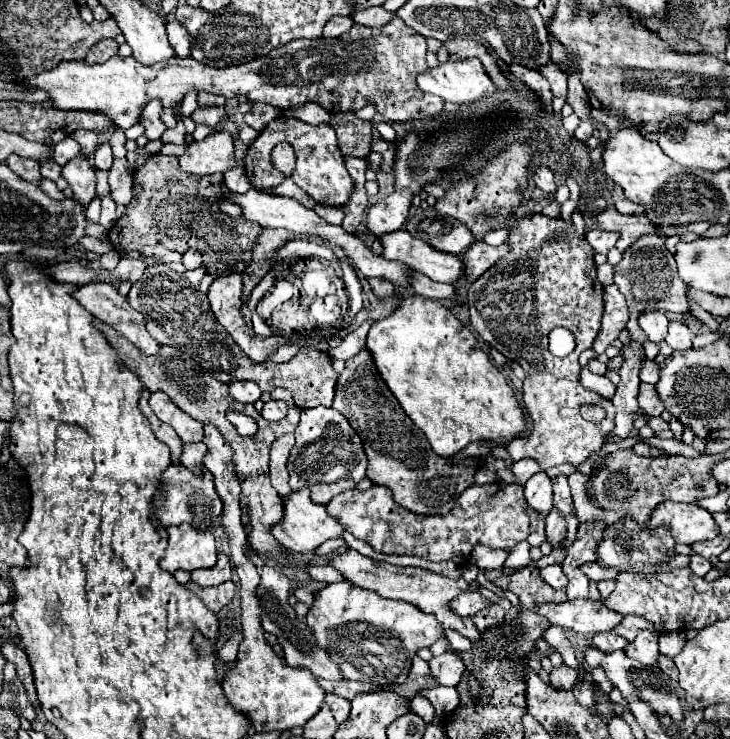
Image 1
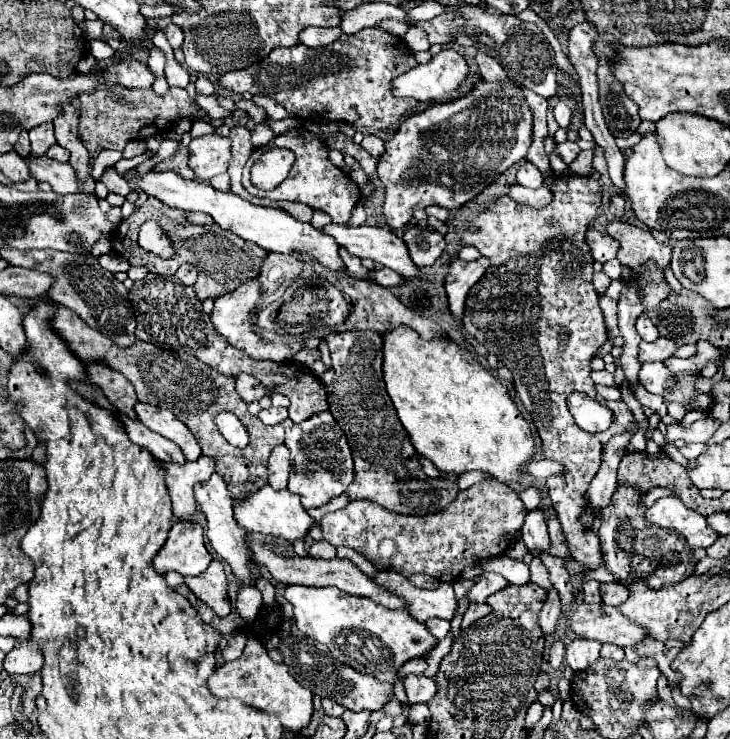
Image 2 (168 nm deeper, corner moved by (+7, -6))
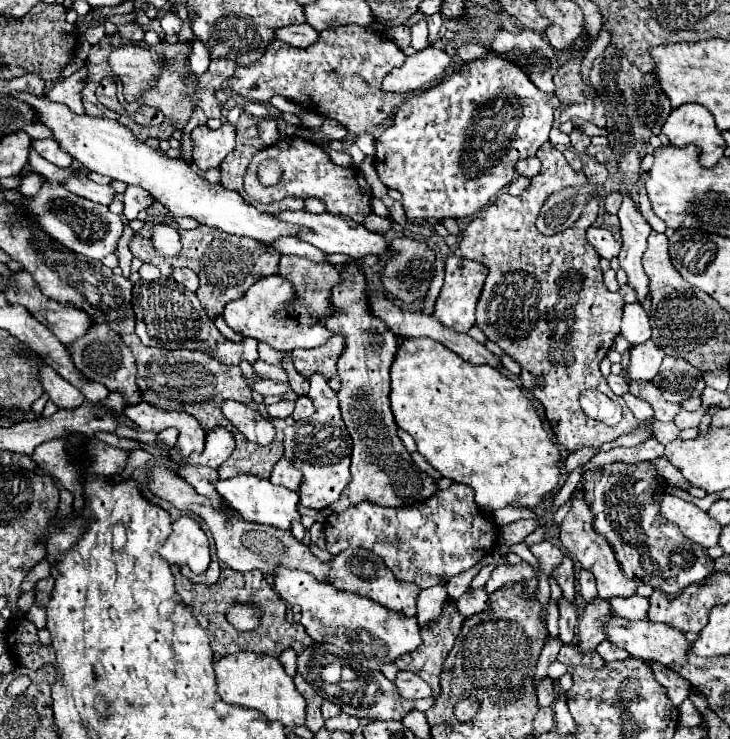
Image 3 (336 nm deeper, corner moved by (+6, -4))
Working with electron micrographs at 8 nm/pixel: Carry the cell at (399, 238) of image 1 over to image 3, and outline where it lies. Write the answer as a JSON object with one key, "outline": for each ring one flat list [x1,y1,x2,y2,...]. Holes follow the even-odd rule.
{"outline":[[277,210,273,212,273,216,285,220,285,222,291,222,291,224,297,224,301,230,305,228,307,232,299,232,297,238,303,240,303,242,309,242,313,244,315,248,327,252,327,254,345,254,345,256,351,256,351,258,363,258,367,254,375,254,375,256,389,256,389,248,387,248,387,242,381,234,375,234,375,232,369,232,363,224,357,224,353,222,351,218,347,216,335,216,335,214,329,214,329,212,321,212,321,214,311,214,309,210]]}

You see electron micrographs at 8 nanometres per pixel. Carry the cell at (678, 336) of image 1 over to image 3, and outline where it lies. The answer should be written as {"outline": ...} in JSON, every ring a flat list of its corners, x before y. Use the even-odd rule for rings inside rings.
{"outline":[[651,340,631,346,631,360,629,366,625,368,625,374,629,380,653,380,655,374,659,372,661,360,663,360,663,350,655,346]]}

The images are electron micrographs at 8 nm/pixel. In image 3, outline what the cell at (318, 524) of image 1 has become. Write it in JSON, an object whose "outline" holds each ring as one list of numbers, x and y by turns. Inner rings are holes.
{"outline":[[239,474,235,478,227,478,227,480,219,480,217,482,217,492,221,494,223,500,227,500,229,506,233,506,239,514,243,514,245,520,251,522,261,522,261,524,269,524,281,530,289,530,293,520,299,520,299,512,297,512,297,504,299,504,299,494,283,488,283,486,275,486,265,478,259,476,251,476,251,474]]}

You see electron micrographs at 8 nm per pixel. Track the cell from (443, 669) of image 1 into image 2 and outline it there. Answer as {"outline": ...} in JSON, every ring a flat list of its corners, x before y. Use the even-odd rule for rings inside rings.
{"outline":[[408,674,404,678,404,688,406,688,406,696,412,704,428,702,438,692,438,684,432,678,424,676,424,674,420,674,420,676]]}

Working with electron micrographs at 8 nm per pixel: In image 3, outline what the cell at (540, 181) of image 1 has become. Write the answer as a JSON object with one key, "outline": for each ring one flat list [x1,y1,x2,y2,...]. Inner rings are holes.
{"outline":[[535,156,517,160,517,164,515,164,515,172,521,174,521,176,527,176,527,178,539,174,539,168,541,168,541,162,539,162,539,158,535,158]]}

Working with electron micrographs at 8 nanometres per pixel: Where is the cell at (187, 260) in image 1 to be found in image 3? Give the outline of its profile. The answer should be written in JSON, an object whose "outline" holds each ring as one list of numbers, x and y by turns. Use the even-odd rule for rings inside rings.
{"outline":[[179,268,179,270,173,270,171,278,173,278,175,282,183,284,183,286,185,286,187,290,191,290,191,292,195,292,195,290,199,288,199,278,197,278,197,274,195,274,193,270,189,270,189,268]]}

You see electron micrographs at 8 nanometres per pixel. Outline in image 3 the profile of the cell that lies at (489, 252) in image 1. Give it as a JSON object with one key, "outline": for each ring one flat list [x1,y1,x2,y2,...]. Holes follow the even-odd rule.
{"outline":[[449,256,445,262,445,284,435,302,433,316,447,328,453,328,457,332,467,332,475,324,475,306,483,290,485,278,487,278,487,268,483,264,459,256]]}

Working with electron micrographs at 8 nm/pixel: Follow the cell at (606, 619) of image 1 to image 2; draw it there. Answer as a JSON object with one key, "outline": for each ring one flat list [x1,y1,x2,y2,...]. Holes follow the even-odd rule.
{"outline":[[578,604,568,616,568,628,578,638,608,642,616,646,632,646,646,636,644,628,630,624,614,606,608,604]]}

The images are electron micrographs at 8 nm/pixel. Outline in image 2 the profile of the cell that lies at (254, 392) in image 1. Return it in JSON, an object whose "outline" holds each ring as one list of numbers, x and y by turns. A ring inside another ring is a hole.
{"outline":[[240,374,236,378,236,392,240,394,240,398,244,402,254,402,254,400,260,400,262,396,266,396,268,392,264,390,264,386,250,374]]}

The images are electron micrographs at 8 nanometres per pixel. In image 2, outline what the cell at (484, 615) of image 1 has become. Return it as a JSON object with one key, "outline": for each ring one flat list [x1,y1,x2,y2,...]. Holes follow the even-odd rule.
{"outline":[[470,602,468,604,468,610,464,612,464,618,462,618,462,628,468,628,470,624,474,624,476,620,484,618,486,614,490,614,492,608,488,604,478,604,478,602]]}

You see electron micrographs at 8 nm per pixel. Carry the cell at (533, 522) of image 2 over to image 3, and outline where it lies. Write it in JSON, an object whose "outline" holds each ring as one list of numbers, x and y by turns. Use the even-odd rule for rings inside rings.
{"outline":[[539,542,539,544,531,546,531,552,537,556,537,560,539,560,539,570,541,570,547,578,551,578,555,566,559,566,559,564,563,562,563,552,561,552,557,546,553,546,551,542]]}

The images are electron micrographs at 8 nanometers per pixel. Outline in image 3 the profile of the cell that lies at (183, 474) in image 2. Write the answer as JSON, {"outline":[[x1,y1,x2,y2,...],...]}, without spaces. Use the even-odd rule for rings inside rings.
{"outline":[[213,428,207,434,207,446,201,454,191,454,187,464,203,464,203,466,221,466,231,452,235,450,235,438,227,428]]}

